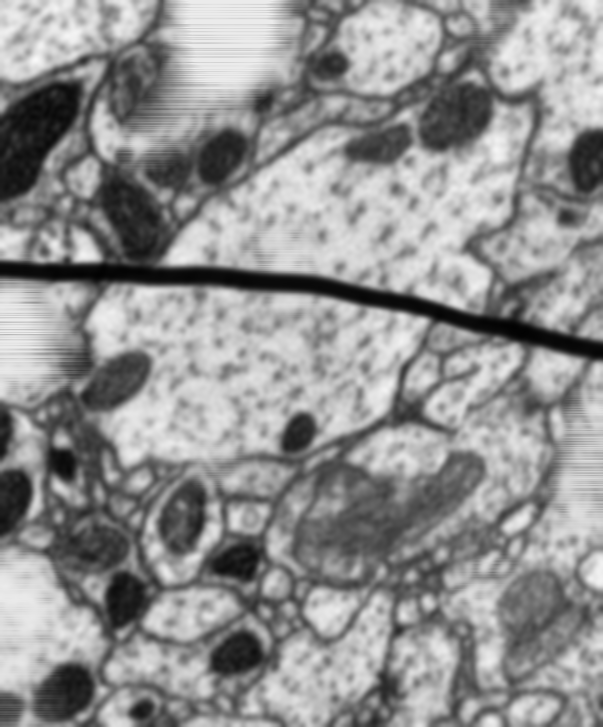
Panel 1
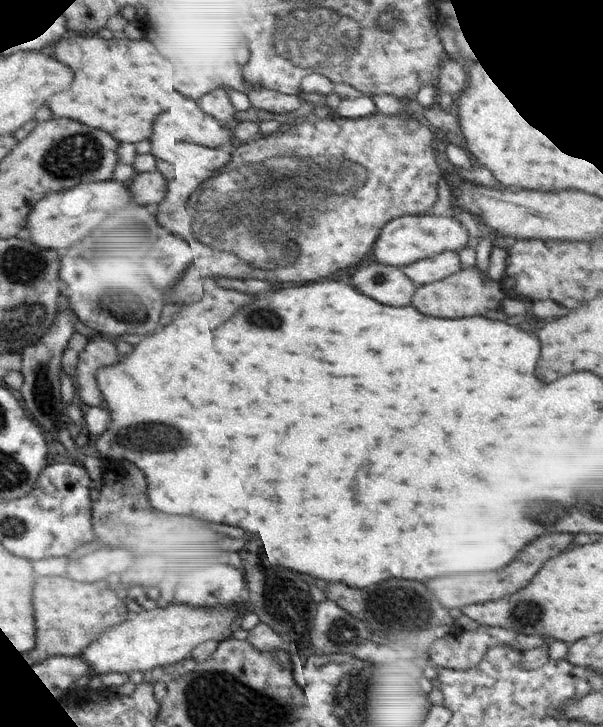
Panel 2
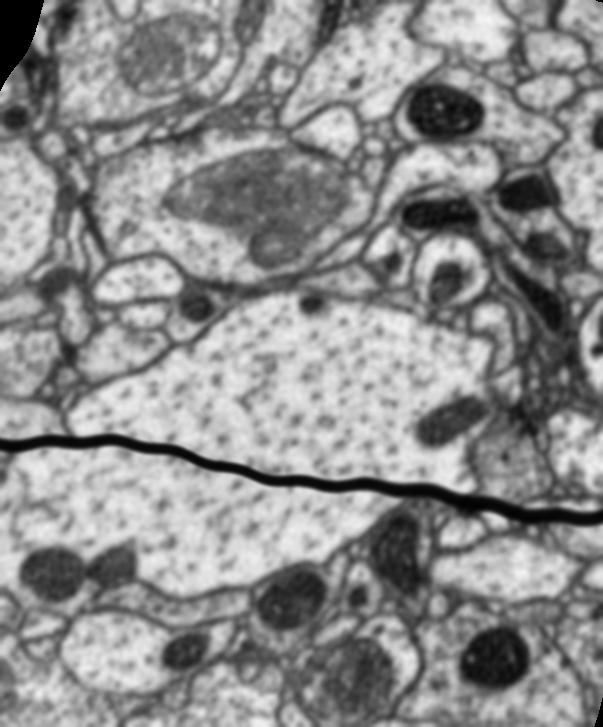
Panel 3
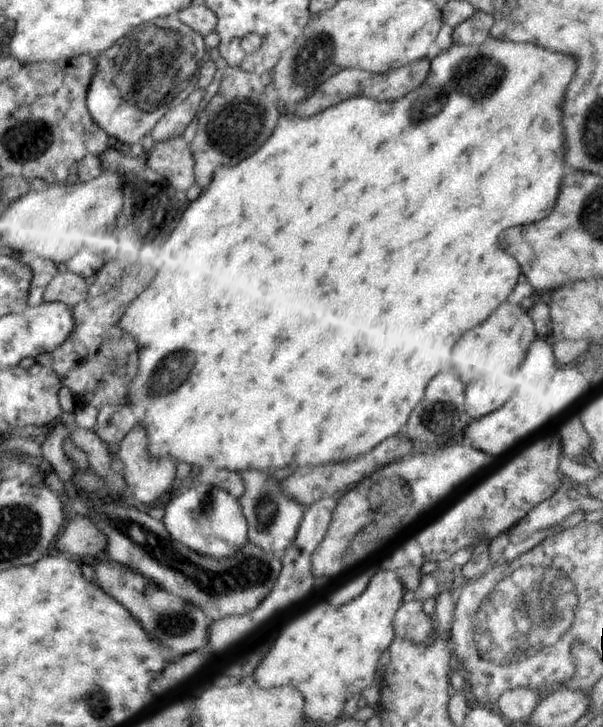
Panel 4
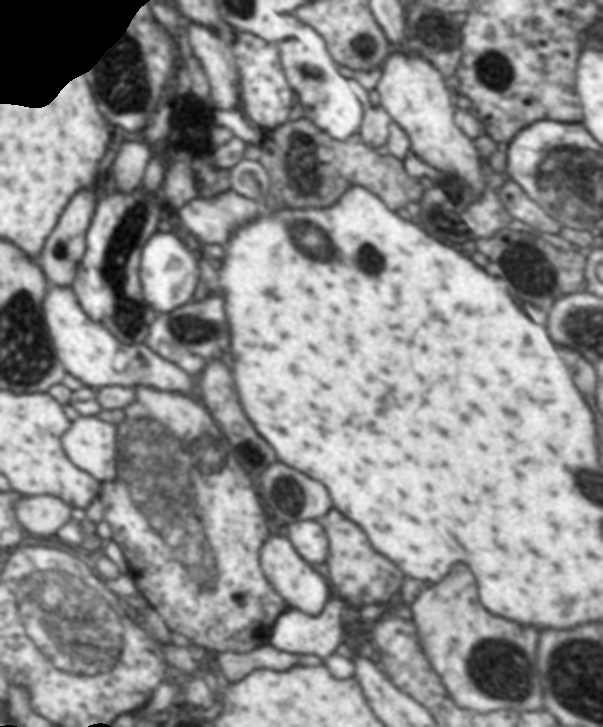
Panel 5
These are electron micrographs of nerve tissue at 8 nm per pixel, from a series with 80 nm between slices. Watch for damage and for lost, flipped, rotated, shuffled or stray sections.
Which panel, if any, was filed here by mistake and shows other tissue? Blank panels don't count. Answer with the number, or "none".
none

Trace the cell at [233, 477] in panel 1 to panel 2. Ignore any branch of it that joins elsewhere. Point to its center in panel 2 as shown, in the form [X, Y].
[214, 306]

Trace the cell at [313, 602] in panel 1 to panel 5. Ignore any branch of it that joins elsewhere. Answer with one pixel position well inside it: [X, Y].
[91, 444]

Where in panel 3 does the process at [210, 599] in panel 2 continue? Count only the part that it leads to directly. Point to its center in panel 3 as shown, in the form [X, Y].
[461, 529]

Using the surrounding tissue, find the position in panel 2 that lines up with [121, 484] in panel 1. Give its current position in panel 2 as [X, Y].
[81, 357]

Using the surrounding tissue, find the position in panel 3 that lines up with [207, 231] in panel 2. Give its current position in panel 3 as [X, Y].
[340, 199]

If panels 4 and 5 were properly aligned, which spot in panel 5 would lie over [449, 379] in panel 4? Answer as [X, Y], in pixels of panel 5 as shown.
[322, 504]

